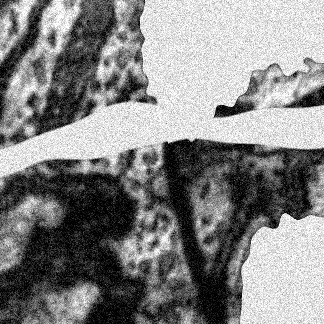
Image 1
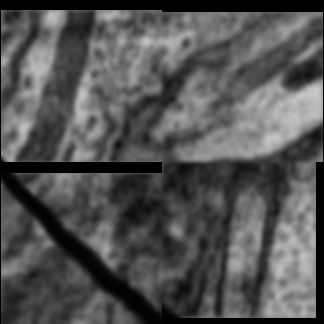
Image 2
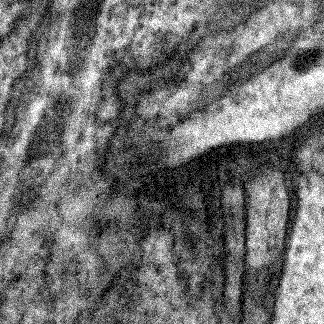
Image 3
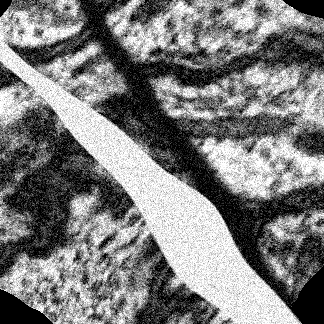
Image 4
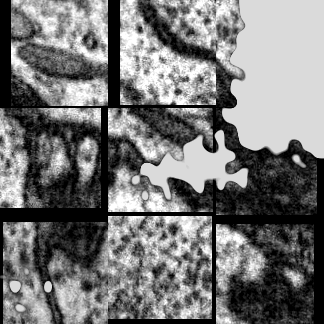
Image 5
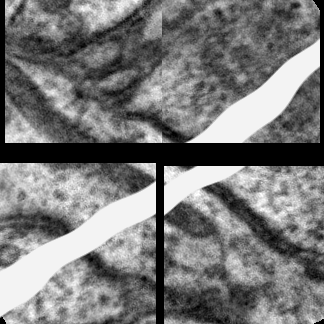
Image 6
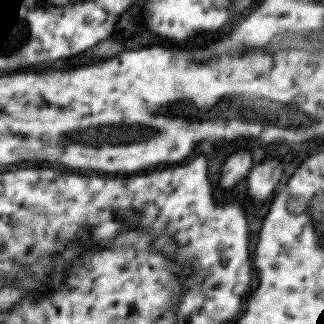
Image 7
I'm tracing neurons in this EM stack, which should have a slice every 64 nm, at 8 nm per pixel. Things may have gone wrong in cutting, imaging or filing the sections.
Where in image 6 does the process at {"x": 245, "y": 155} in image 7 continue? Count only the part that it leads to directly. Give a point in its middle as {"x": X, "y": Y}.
{"x": 112, "y": 82}

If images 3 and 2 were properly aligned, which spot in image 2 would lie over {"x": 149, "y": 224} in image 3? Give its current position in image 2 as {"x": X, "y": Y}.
{"x": 133, "y": 250}

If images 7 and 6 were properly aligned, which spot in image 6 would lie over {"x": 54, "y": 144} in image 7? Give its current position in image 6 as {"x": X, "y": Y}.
{"x": 248, "y": 247}

